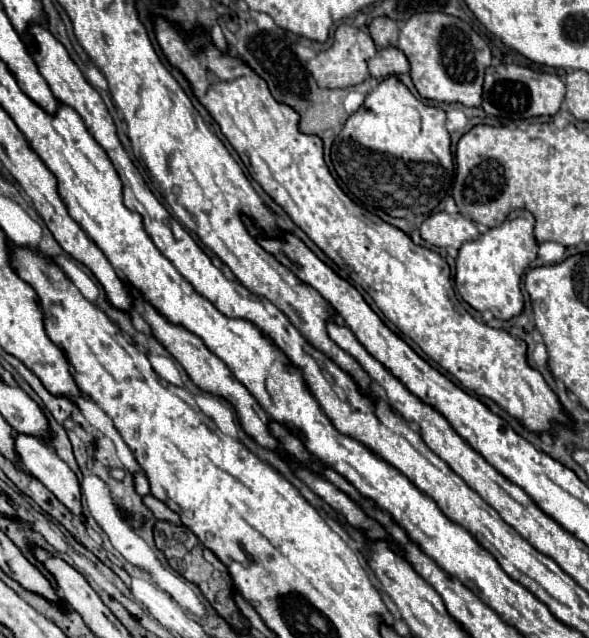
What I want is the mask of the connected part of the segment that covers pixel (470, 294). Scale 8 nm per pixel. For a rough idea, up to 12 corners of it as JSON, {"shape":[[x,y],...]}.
{"shape":[[515,210],[457,256],[455,288],[479,312],[523,310],[535,218]]}

